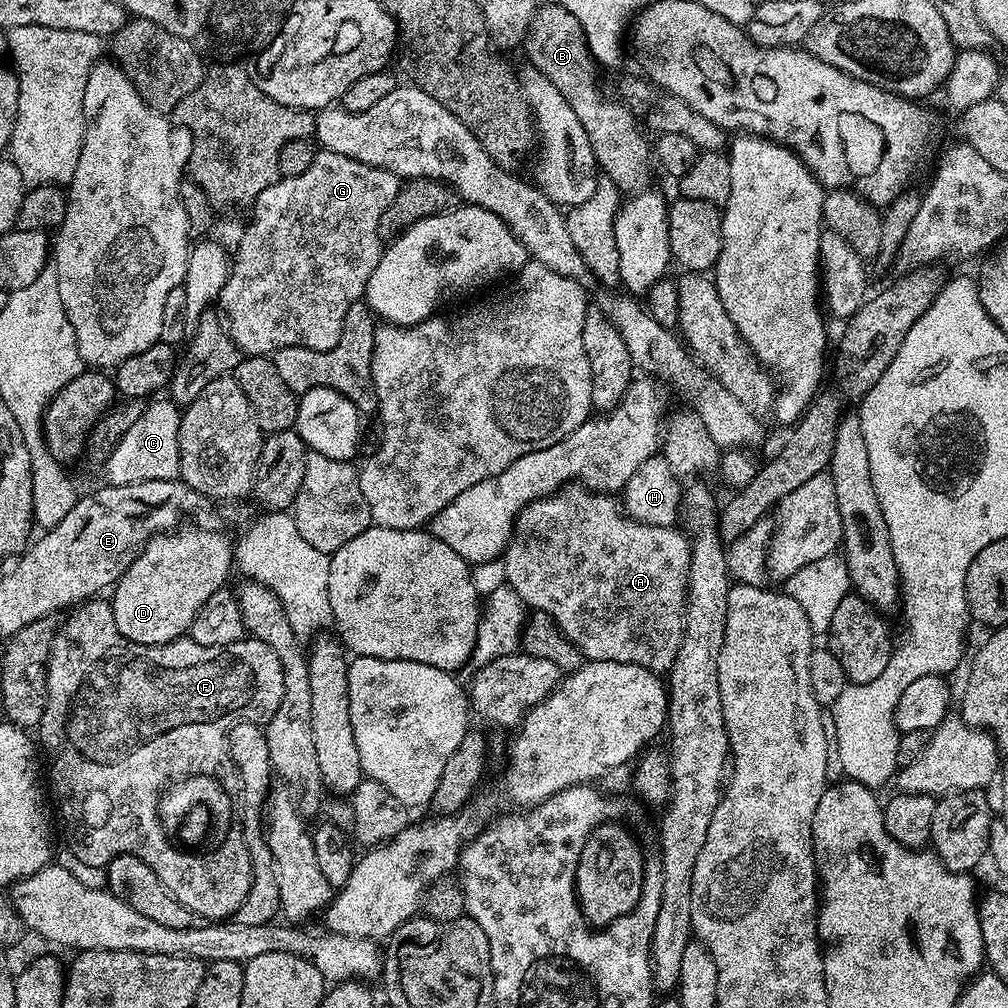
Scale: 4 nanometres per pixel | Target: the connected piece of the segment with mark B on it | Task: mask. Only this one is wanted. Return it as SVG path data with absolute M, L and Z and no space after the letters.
M559 6L537 7L528 32L524 36L522 51L528 55L527 63L539 70L546 78L550 78L550 82L554 82L554 86L558 86L562 98L566 98L566 102L570 102L570 110L574 110L574 114L578 114L578 118L582 122L582 130L586 130L592 148L596 151L596 162L602 169L603 175L612 180L614 186L619 188L621 193L635 194L645 191L647 184L644 183L651 178L652 166L654 168L654 152L650 147L650 140L640 133L640 128L636 125L636 116L628 109L631 107L623 99L611 100L604 93L603 86L596 81L598 65L592 57L592 52L588 49L588 42L584 39L584 27L580 25L578 18L574 18L574 14L570 14L570 10Z

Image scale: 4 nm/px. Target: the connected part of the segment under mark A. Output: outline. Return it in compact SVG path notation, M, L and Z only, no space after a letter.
M565 486L558 492L552 493L550 496L543 496L538 498L534 502L530 502L526 507L520 511L518 518L516 519L516 527L512 529L512 537L508 543L507 548L504 550L502 557L502 563L504 563L504 576L507 583L518 593L525 602L525 605L529 609L537 612L545 612L549 618L551 618L557 626L562 630L562 634L566 634L566 638L570 638L570 642L574 642L574 646L578 646L578 650L584 656L585 661L590 660L605 660L606 662L626 662L627 664L637 664L643 668L650 669L651 672L657 674L664 674L669 671L674 662L674 658L678 654L678 646L682 642L682 634L684 633L684 612L688 609L688 571L690 570L690 558L692 557L692 546L689 537L685 535L683 531L679 532L679 527L666 527L666 526L654 526L646 525L640 521L636 521L628 516L622 507L621 501L617 499L615 495L607 492L593 492L591 488L585 488L583 486Z

